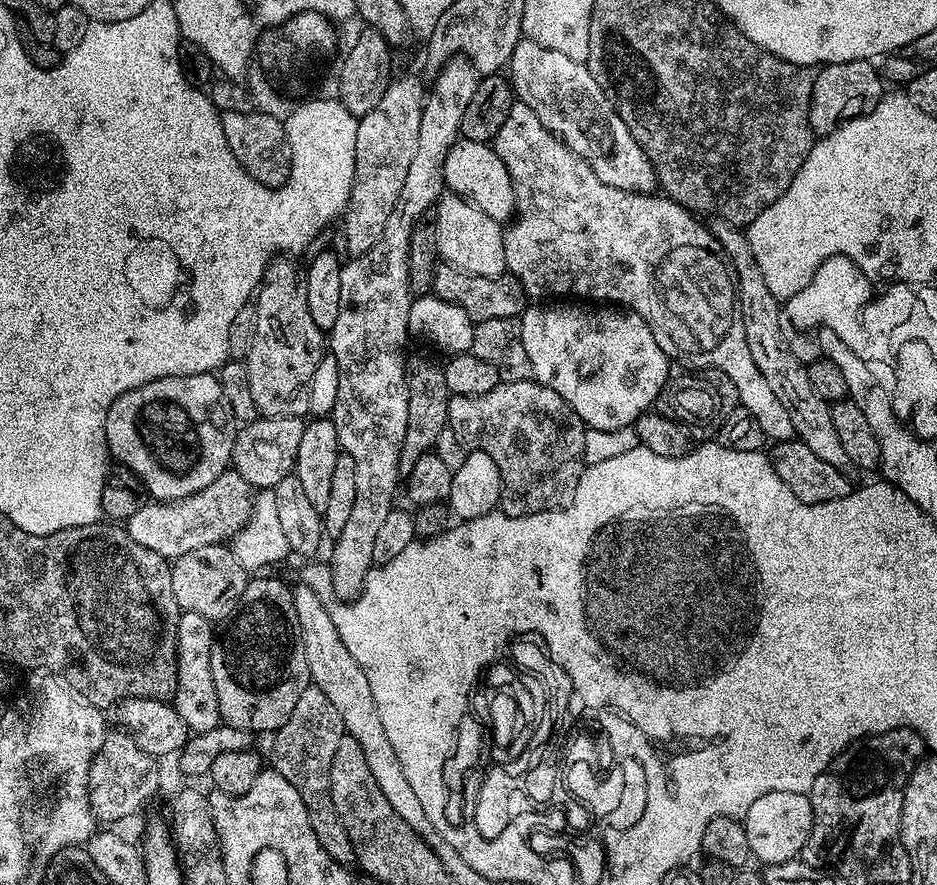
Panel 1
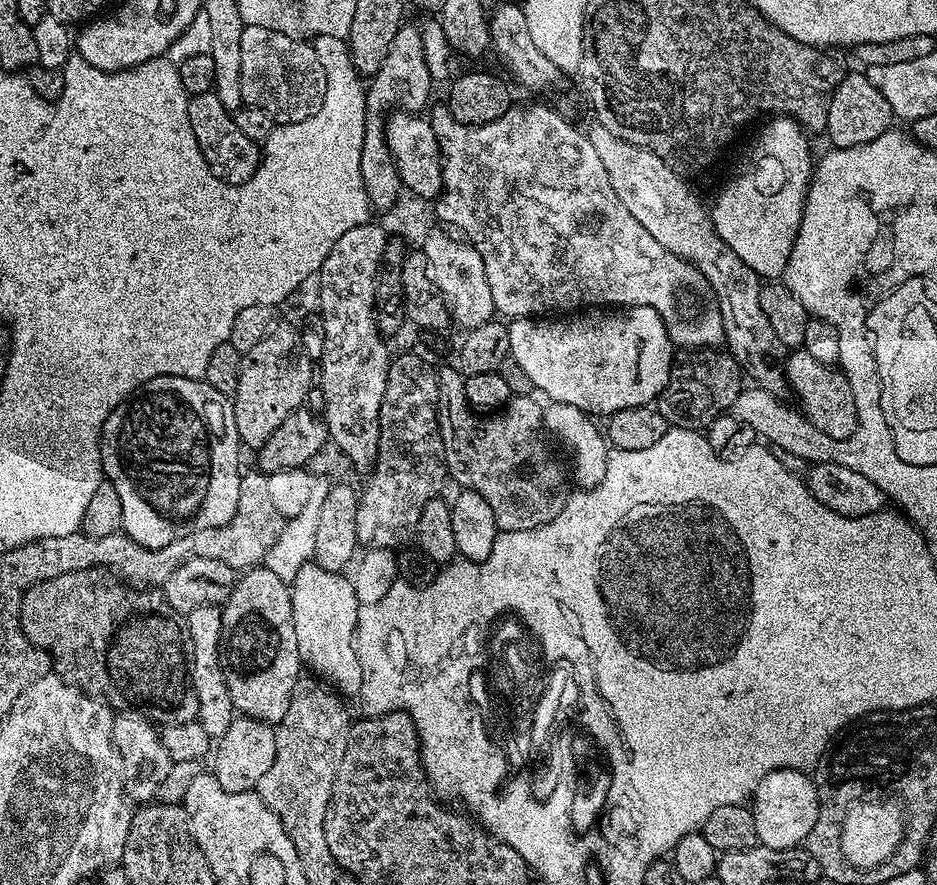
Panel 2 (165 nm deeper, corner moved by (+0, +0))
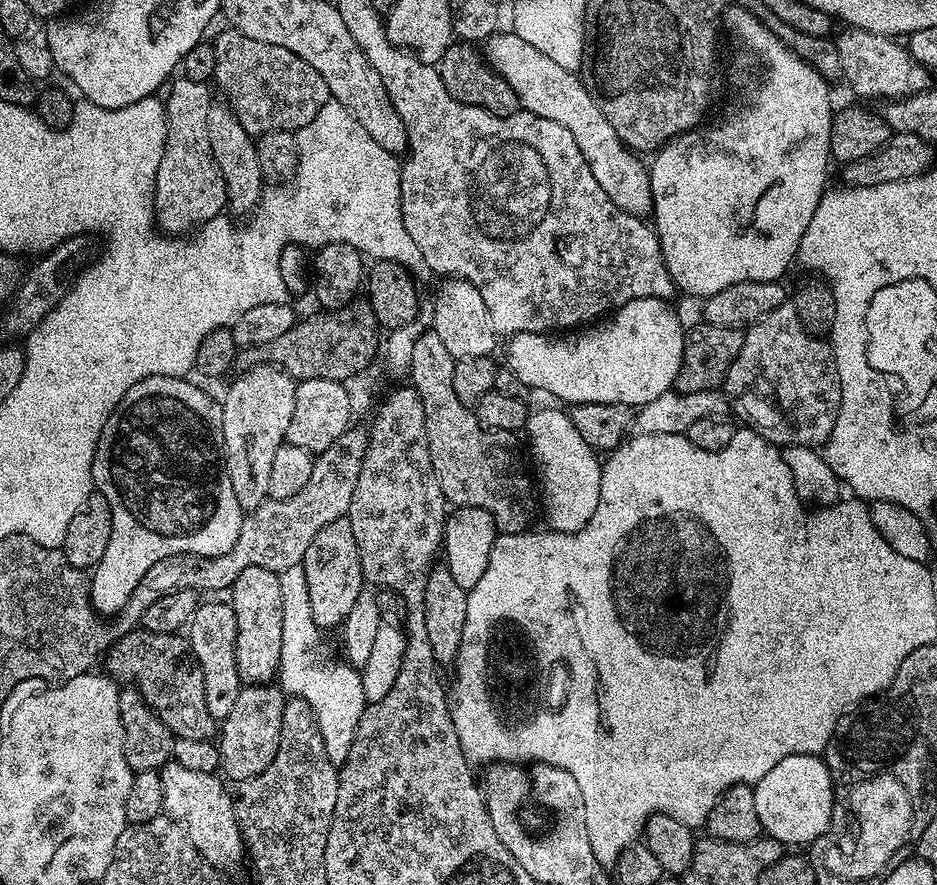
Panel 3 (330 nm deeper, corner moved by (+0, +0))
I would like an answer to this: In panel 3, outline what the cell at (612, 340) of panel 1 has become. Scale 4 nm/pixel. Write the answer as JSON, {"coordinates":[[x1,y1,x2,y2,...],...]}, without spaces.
{"coordinates":[[638,298,634,302,626,302,621,308,617,308,616,311,611,313,607,318,601,319,599,322,593,323,591,326,585,327,575,334,549,334,546,332,527,332,526,334,518,334,507,341,508,360,506,360,506,367,510,370,514,370,514,374,518,374,518,378,522,378,522,382,526,382,528,389,536,391,537,388,540,392,549,392,550,395,557,396,560,400,565,400,565,402,560,402,563,402,568,406,585,404,586,402,630,404,633,406,639,406,639,404,651,405,660,395,669,391,669,389,675,385,676,375,682,366,682,350,684,349,686,328,685,325,680,325,680,316,671,308,672,306,673,305,667,300,659,300,658,298]]}

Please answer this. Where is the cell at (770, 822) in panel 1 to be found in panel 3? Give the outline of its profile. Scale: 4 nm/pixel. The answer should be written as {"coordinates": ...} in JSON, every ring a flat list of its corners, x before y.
{"coordinates":[[819,755,784,756,774,770,755,781,752,793,763,835,785,846,811,846,818,837,826,834,836,807,832,771]]}

